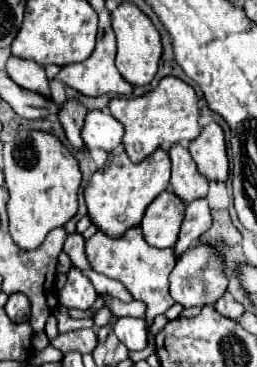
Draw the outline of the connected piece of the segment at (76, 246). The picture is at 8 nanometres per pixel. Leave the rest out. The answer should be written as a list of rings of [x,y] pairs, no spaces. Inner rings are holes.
[[[74,231],[74,233],[70,233],[67,235],[66,243],[64,243],[64,251],[68,253],[68,257],[72,259],[72,263],[76,265],[76,267],[80,267],[80,269],[92,269],[92,265],[90,265],[90,261],[88,261],[88,257],[86,257],[86,239],[84,239],[84,235],[82,233],[78,233],[78,231]]]

